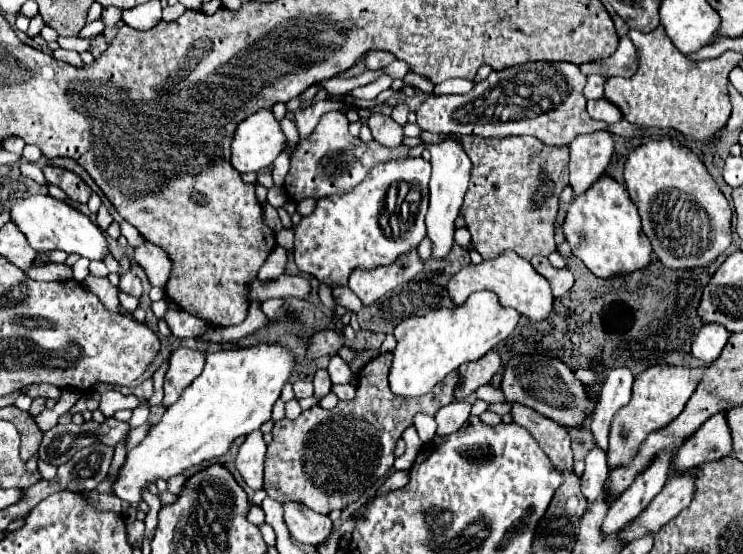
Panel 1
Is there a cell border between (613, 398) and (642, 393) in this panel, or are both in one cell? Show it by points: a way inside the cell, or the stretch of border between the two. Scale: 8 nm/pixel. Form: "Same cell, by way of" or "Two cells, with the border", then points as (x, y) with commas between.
Two cells, with the border (606, 453), (608, 452), (610, 427), (612, 426), (613, 418), (626, 403), (629, 403), (634, 377)

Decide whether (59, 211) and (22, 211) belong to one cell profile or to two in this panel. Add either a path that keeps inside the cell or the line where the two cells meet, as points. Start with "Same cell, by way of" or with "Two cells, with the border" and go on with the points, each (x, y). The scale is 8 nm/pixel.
Same cell, by way of (48, 206)

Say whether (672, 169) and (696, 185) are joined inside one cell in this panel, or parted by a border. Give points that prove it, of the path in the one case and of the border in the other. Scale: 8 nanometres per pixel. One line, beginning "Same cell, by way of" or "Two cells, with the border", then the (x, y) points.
Same cell, by way of (679, 184)

